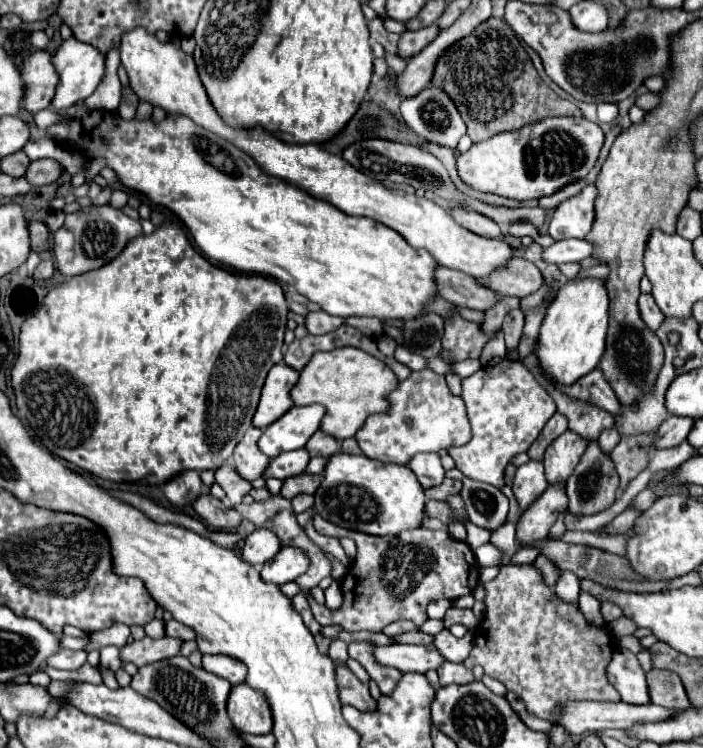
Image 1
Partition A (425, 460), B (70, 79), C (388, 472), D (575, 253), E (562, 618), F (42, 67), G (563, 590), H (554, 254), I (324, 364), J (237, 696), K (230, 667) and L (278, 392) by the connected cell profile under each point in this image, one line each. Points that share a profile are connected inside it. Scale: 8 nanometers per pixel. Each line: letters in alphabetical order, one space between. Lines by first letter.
A
B
C
D H
E
F
G
I
J
K
L

